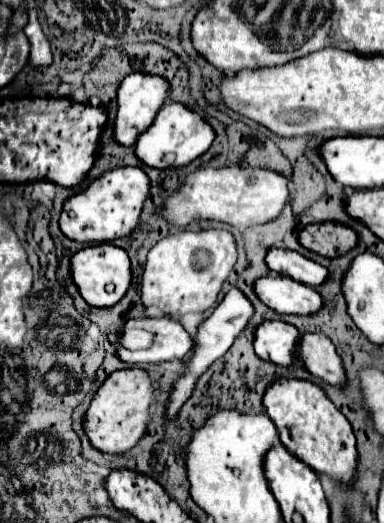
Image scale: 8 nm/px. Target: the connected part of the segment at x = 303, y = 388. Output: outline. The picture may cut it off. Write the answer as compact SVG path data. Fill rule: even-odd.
M278 378L264 390L264 410L278 428L280 442L300 456L316 472L324 472L338 482L350 482L356 464L356 438L346 416L328 400L324 390L308 380Z

